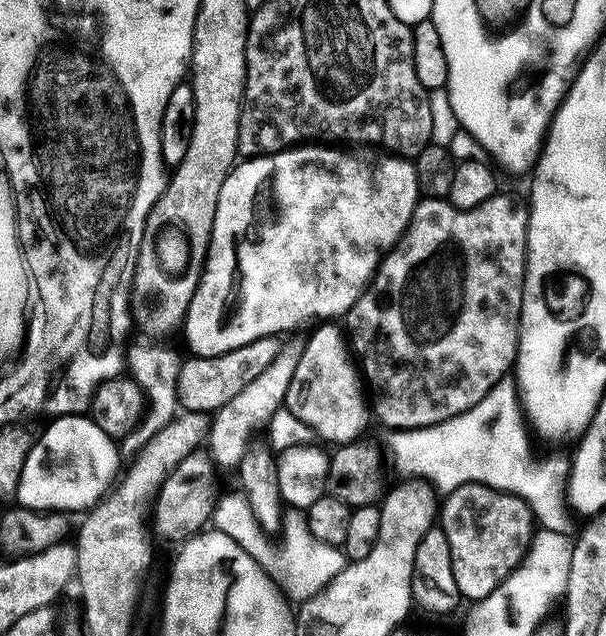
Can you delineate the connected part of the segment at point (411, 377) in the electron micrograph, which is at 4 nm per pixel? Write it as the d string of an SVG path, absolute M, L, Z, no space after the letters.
M496 192L484 204L471 210L458 210L449 200L423 197L414 207L406 232L396 245L379 261L372 281L363 290L361 296L344 315L344 326L348 331L348 342L360 363L365 385L372 395L372 414L386 426L395 426L398 430L409 432L424 426L434 426L452 416L468 412L502 378L511 373L518 357L518 317L522 311L522 285L526 279L526 252L528 249L528 231L530 215L527 207L503 192Z

